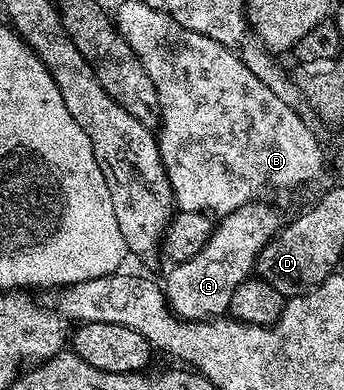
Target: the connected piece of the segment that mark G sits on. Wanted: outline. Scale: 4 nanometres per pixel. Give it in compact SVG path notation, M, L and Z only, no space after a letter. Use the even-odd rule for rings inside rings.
M266 201L249 203L221 216L200 253L169 268L170 276L164 282L166 301L179 319L213 321L229 312L232 293L255 270L258 255L280 230L278 211L268 204Z

